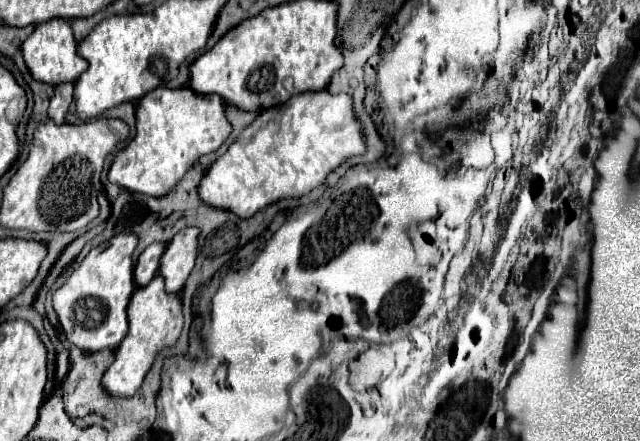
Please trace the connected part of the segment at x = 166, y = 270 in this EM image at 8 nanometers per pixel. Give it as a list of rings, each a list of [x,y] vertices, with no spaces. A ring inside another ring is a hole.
[[[195,228],[181,230],[163,252],[159,274],[165,278],[167,292],[181,292],[199,252],[199,232]]]

